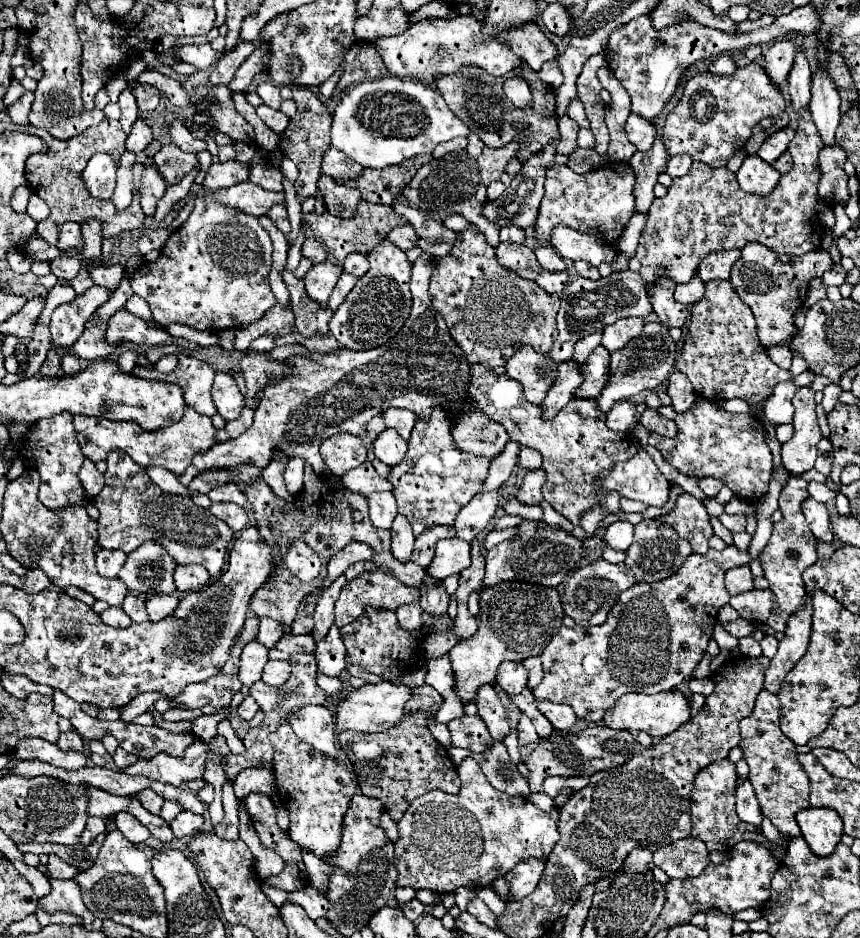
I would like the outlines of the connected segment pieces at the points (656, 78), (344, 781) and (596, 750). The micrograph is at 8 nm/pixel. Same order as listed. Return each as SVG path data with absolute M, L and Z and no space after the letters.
M801 6L795 8L791 14L777 18L771 26L759 28L747 34L731 34L713 30L707 26L701 26L693 20L687 20L677 26L655 30L651 20L647 16L639 16L635 20L629 20L629 24L617 28L613 36L609 36L609 44L605 50L607 66L613 72L613 76L621 82L621 86L631 96L631 112L653 122L657 114L663 110L667 100L673 96L679 76L687 66L701 58L717 58L723 52L735 52L739 48L751 46L751 44L767 44L777 38L783 38L789 32L801 32L801 34L815 34L819 28L819 16L815 14L813 6Z
M281 724L271 734L271 744L275 748L273 774L277 780L277 790L283 806L289 810L289 836L301 848L311 850L317 858L333 856L341 844L341 820L349 808L357 784L351 778L345 762L331 760L317 752L309 744L301 742L289 724Z
M591 724L577 734L557 732L557 728L553 728L553 732L545 740L539 740L537 748L533 748L523 760L523 764L529 768L529 788L531 792L543 792L543 780L547 776L593 776L599 770L621 766L633 756L635 744L635 734L597 724Z

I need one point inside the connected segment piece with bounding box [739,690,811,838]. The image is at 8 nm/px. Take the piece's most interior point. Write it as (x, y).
(781, 786)

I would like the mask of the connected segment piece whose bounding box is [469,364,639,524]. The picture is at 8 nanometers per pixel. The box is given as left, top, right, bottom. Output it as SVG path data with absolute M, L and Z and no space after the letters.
M475 364L471 368L469 382L471 400L489 414L491 420L503 424L512 440L521 445L531 446L543 456L543 470L547 472L547 482L543 484L543 498L569 522L579 524L581 512L597 502L605 502L609 512L619 508L619 498L615 492L597 492L597 476L605 468L613 468L617 462L629 460L639 450L639 442L633 434L613 432L605 424L605 416L597 408L595 398L573 398L553 420L545 420L541 406L533 406L525 400L521 384L507 376L497 376L491 370Z

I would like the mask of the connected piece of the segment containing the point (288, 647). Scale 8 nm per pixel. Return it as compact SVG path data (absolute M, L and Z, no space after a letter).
M291 636L291 638L281 638L275 647L288 654L313 654L315 652L315 640L313 636Z

